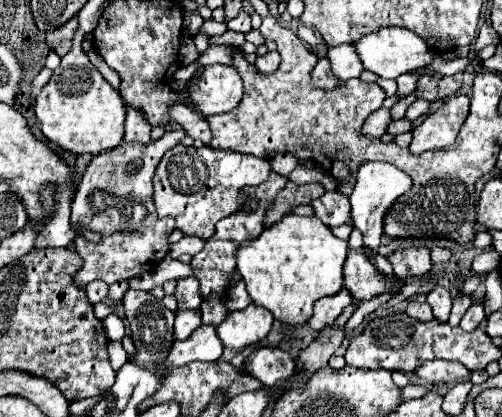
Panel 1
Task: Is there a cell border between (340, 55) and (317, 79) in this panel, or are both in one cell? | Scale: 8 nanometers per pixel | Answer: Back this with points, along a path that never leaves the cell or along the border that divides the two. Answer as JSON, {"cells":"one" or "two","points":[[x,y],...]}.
{"cells":"two","points":[[327,57],[330,63],[332,74],[337,78],[337,85]]}

